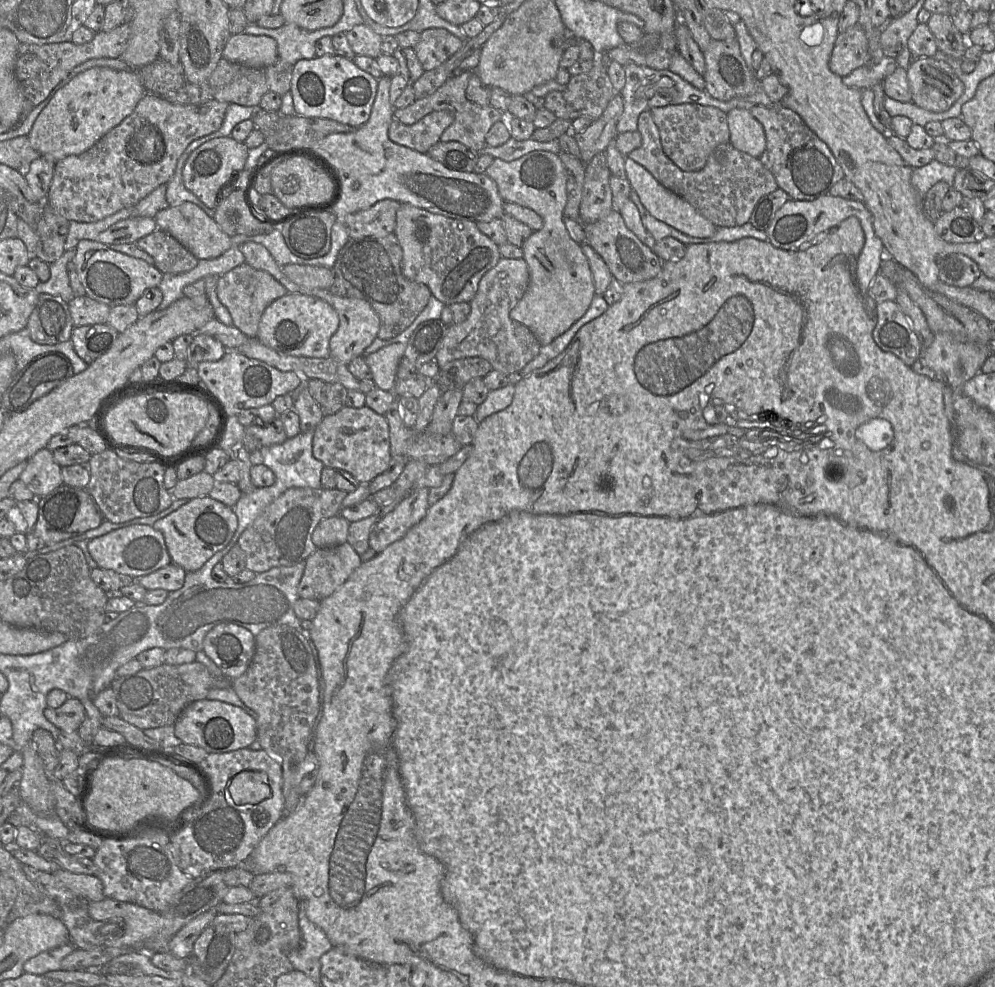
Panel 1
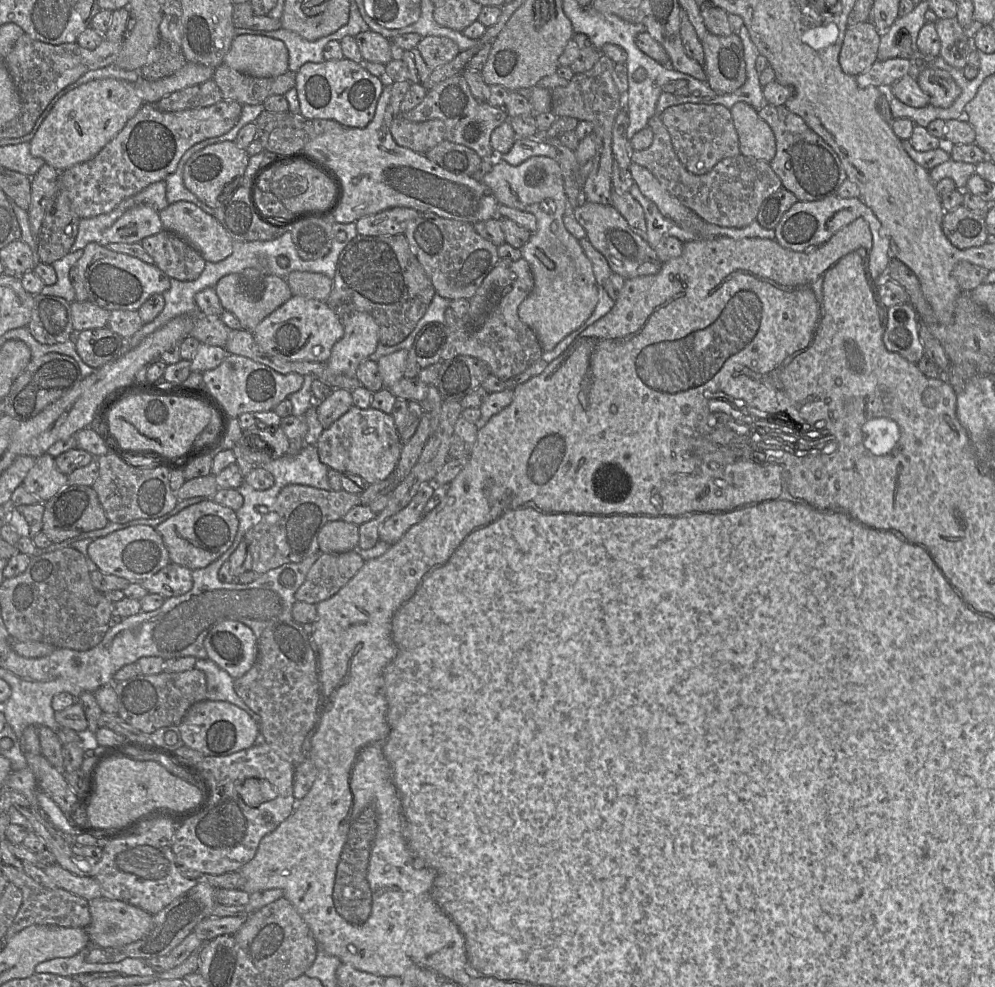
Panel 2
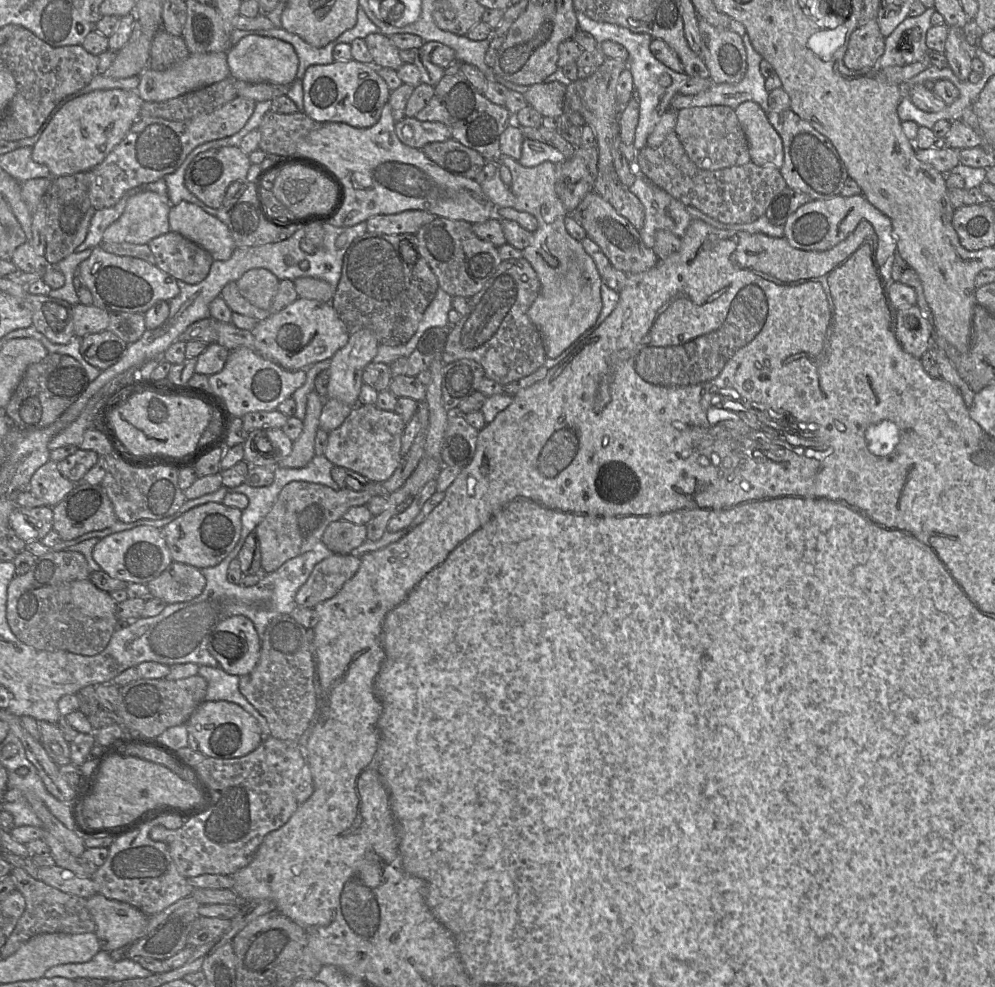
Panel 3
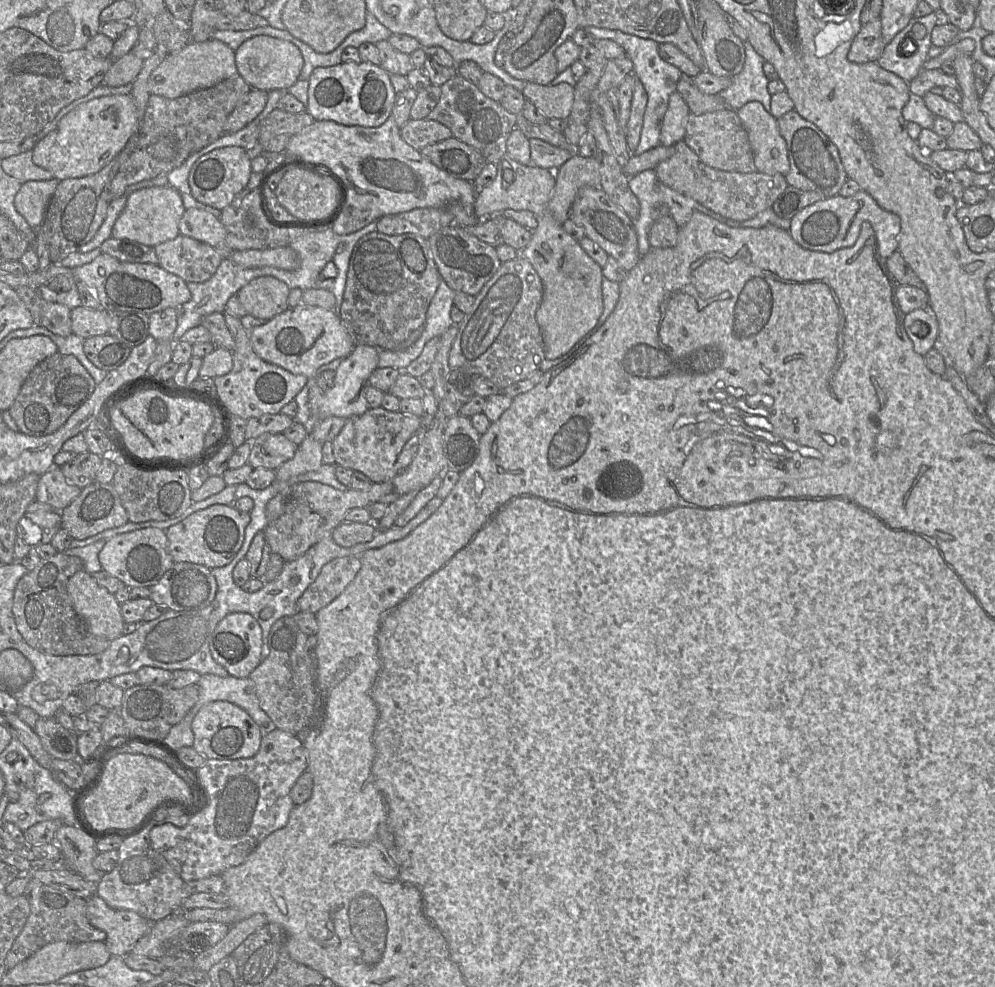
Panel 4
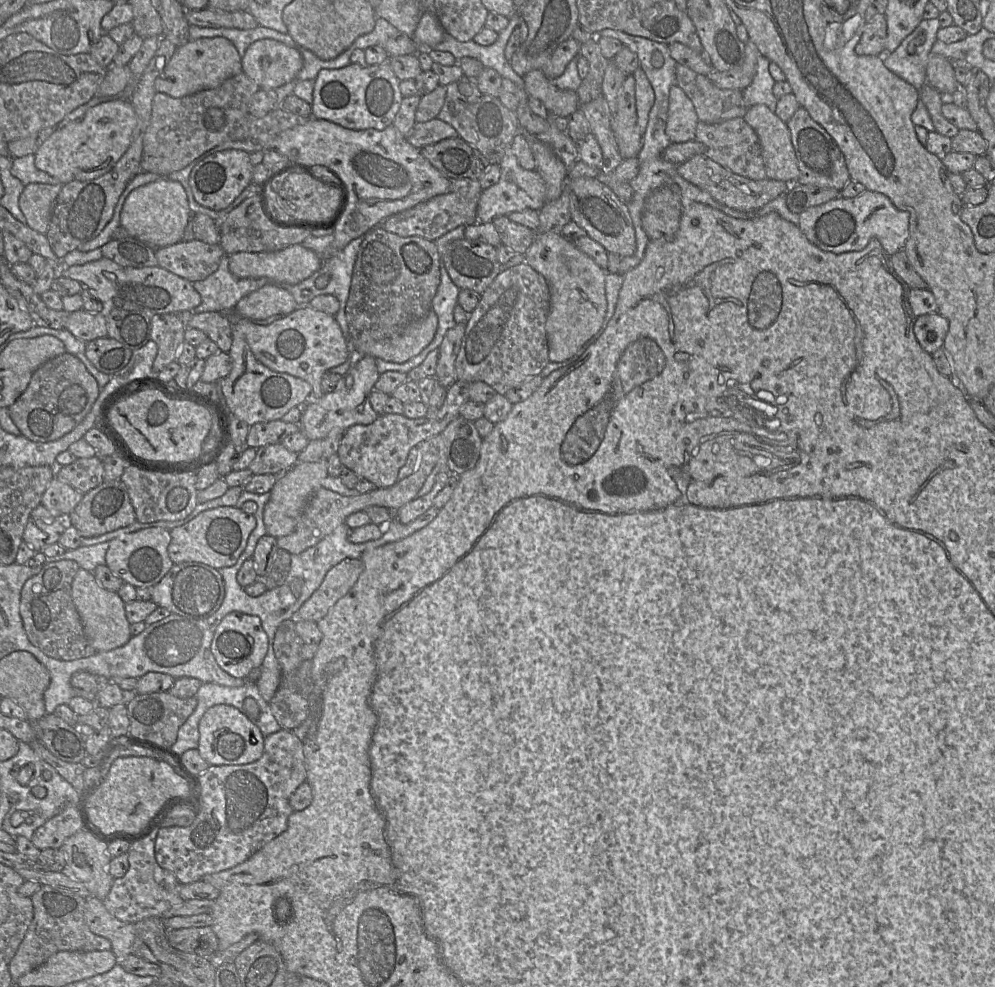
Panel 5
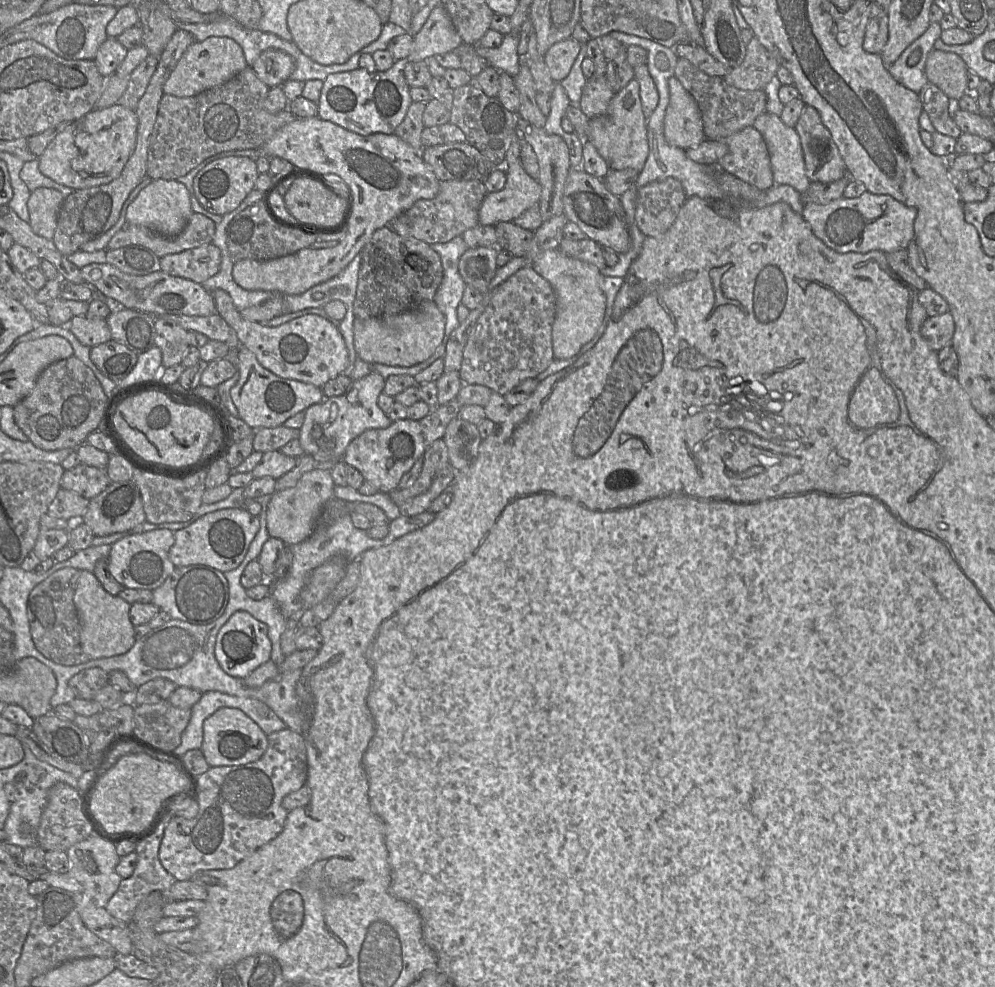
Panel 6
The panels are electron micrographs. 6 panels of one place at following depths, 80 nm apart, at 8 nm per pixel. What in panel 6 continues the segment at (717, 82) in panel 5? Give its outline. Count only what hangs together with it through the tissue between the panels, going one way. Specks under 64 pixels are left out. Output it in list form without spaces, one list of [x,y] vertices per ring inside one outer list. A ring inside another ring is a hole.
[[[753,36],[746,44],[742,63],[723,78],[727,84],[742,90],[763,89],[776,76],[780,64],[760,40]]]

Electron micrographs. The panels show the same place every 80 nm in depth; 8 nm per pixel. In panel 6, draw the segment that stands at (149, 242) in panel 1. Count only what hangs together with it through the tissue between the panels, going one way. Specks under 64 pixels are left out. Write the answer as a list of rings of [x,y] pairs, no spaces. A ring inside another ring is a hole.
[[[213,243],[160,258],[161,271],[202,284],[220,269],[221,251]]]

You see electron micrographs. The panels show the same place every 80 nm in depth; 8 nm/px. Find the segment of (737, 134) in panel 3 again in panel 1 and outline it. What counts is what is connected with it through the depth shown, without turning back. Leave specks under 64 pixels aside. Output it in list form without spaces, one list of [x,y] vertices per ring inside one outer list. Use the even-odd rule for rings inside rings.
[[[682,103],[652,107],[649,111],[658,127],[663,151],[683,171],[701,170],[715,147],[730,142],[727,113],[719,108]]]

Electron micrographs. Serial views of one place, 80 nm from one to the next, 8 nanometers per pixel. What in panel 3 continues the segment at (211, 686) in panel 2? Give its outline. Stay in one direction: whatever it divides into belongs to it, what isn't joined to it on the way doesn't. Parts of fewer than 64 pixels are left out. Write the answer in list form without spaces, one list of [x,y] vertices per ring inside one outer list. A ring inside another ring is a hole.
[[[199,666],[198,674],[207,682],[204,701],[227,701],[238,704],[258,721],[261,734],[270,735],[270,728],[265,717],[239,691],[239,676],[230,675],[219,666]]]

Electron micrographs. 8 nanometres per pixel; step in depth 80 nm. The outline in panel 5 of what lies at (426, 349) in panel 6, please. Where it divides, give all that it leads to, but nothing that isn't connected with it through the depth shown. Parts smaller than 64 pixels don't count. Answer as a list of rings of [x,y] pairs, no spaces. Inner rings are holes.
[[[430,310],[423,318],[408,325],[401,333],[389,339],[374,339],[369,331],[362,331],[353,339],[356,352],[403,363],[418,355],[433,340],[438,327],[438,317]]]

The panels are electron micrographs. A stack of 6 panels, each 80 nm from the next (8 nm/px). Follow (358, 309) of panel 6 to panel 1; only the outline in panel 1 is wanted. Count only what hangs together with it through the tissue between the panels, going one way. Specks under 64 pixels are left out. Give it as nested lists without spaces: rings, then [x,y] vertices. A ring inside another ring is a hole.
[[[391,233],[383,237],[350,238],[339,251],[330,292],[340,297],[367,301],[377,313],[380,326],[377,337],[390,339],[408,328],[426,307],[431,291],[425,284],[405,278],[401,271],[403,251]]]

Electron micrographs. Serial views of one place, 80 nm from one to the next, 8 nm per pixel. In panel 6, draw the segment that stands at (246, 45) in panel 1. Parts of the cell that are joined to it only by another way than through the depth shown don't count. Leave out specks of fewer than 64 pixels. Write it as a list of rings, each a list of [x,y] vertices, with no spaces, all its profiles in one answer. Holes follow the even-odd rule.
[[[268,49],[263,51],[251,65],[261,81],[267,86],[282,86],[295,69],[294,59],[284,51]]]

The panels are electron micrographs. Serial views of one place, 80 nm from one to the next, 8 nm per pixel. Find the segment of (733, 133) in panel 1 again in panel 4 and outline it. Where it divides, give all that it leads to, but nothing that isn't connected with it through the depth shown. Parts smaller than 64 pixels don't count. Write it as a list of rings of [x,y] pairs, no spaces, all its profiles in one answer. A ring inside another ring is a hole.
[[[750,101],[737,110],[745,127],[757,171],[784,174],[790,169],[787,144],[780,133],[777,118],[759,101]]]

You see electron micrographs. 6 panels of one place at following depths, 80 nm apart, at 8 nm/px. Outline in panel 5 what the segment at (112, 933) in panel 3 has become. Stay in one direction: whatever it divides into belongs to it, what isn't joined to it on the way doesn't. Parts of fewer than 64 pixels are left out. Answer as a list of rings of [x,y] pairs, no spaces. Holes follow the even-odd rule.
[[[89,896],[85,901],[84,918],[90,931],[111,942],[111,951],[117,960],[132,953],[135,927],[132,923],[122,922],[105,908],[103,901]]]

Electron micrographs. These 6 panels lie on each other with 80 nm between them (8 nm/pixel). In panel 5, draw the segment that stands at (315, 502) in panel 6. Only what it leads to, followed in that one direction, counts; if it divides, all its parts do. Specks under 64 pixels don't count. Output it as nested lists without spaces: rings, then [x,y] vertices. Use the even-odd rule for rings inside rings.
[[[327,460],[317,462],[297,462],[284,473],[277,475],[277,480],[266,503],[263,521],[268,535],[275,538],[291,534],[298,523],[312,494],[322,487],[322,480],[328,476]]]

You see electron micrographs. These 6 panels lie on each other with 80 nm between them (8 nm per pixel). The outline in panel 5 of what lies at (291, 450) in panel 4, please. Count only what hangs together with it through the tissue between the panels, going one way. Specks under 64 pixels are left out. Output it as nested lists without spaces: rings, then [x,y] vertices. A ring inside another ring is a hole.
[[[281,443],[257,448],[256,456],[249,465],[252,474],[280,475],[297,463],[298,453],[289,451]]]

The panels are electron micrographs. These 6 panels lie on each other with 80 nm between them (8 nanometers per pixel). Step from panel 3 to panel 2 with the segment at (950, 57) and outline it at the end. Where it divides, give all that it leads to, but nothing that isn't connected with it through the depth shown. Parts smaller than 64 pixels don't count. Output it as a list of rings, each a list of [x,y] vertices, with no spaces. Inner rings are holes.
[[[938,18],[934,24],[940,39],[940,56],[950,66],[963,70],[973,48],[964,28],[956,18]]]

